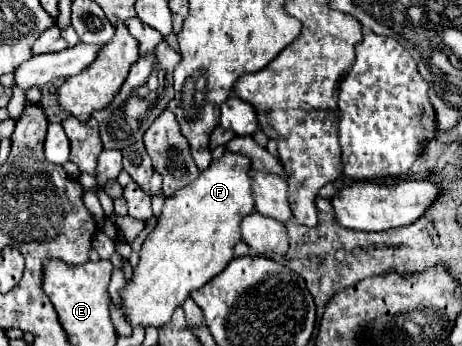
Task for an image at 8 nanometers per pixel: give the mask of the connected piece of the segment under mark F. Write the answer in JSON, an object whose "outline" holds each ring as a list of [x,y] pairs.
{"outline":[[[225,152],[187,188],[165,198],[161,218],[141,248],[139,264],[121,290],[121,310],[129,326],[163,328],[189,292],[199,290],[217,276],[233,258],[233,246],[241,240],[239,224],[253,212],[249,160]]]}

